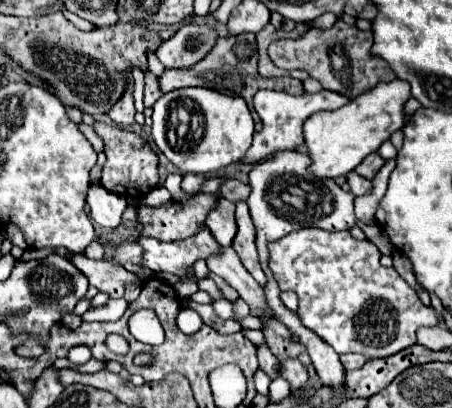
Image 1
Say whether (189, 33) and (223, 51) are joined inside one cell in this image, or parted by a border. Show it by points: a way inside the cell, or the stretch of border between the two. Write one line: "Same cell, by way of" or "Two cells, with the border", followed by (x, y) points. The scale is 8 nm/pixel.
Two cells, with the border (167, 69), (184, 69), (194, 66), (194, 64), (203, 60), (209, 54), (209, 51), (212, 51), (219, 38)

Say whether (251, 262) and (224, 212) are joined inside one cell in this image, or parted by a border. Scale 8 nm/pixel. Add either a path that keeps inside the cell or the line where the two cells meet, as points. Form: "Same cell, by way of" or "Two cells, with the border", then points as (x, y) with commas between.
Two cells, with the border (232, 247), (233, 239), (236, 237), (237, 234), (235, 203)

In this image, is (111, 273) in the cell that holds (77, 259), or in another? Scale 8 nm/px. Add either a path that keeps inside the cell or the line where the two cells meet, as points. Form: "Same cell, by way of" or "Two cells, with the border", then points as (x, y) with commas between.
Same cell, by way of (94, 271)

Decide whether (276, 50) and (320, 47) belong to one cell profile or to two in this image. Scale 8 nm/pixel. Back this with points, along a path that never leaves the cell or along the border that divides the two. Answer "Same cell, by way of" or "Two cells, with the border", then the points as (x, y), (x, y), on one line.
Same cell, by way of (319, 43)

